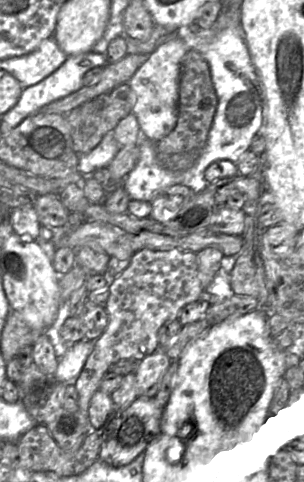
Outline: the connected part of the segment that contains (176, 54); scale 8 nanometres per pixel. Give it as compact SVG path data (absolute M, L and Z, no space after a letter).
M178 36L161 44L148 55L147 60L129 80L134 92L132 113L136 116L142 135L153 142L167 136L176 126L178 119L179 79L182 60L189 47Z

